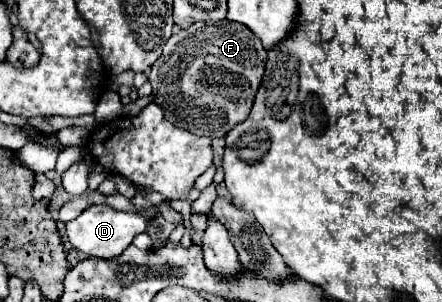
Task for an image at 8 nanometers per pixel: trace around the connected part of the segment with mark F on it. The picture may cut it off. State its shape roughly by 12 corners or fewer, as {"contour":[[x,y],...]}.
{"contour":[[199,20],[151,66],[153,100],[197,136],[243,122],[267,50]]}

